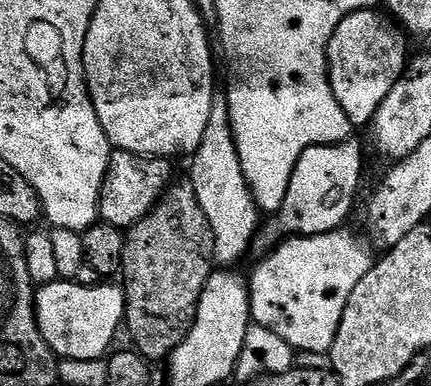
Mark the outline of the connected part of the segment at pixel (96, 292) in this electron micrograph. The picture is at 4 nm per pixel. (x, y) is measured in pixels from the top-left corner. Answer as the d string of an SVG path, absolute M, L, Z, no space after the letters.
M74 281L47 283L35 291L34 307L35 325L47 343L48 352L60 355L57 357L63 361L102 360L112 350L111 342L125 319L123 288L119 285L83 287Z

